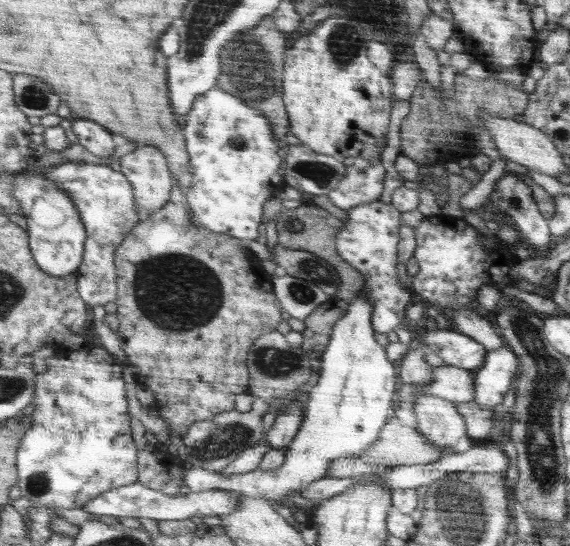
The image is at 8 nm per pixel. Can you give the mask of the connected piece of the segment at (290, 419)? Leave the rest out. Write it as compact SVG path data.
M292 403L284 413L276 415L274 424L265 431L263 441L274 449L288 446L298 433L302 420L302 405Z

